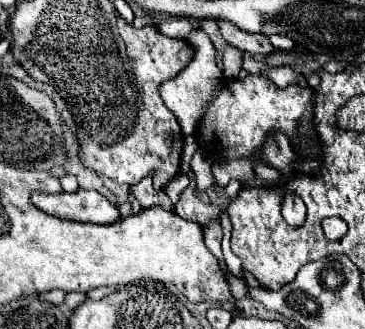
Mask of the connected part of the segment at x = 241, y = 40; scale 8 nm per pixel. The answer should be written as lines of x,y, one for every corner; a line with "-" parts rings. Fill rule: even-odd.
217,22
221,36
225,38
227,44
231,44
233,48
253,54
253,56
267,56
269,52
273,52
275,48
269,44
267,36
263,34
247,34
243,30
237,30
235,26
227,24
227,22

